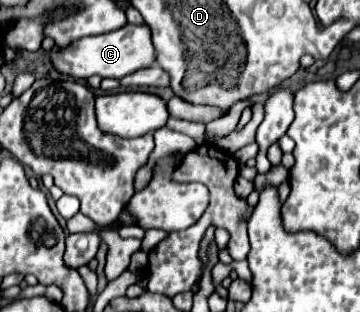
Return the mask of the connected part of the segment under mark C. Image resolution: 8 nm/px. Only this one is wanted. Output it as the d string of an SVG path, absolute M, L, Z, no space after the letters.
M143 22L143 24L125 24L121 26L121 30L75 40L67 48L53 52L51 60L59 72L83 80L93 74L99 74L101 78L125 78L127 74L133 74L141 68L149 68L155 62L155 50L151 42L151 30Z

